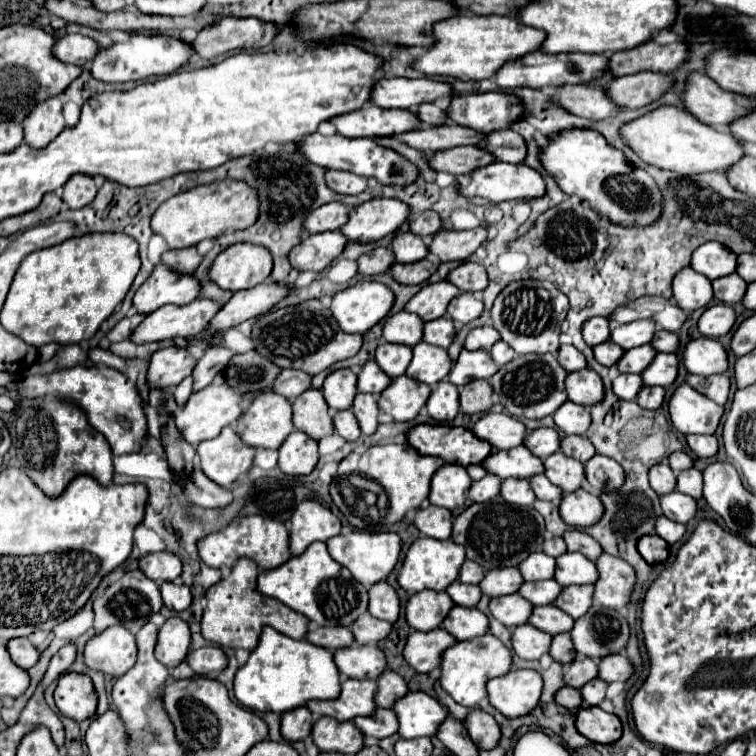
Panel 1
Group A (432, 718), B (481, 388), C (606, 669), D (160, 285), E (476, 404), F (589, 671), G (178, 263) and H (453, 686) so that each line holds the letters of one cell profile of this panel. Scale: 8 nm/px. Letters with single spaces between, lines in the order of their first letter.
A
B E
C
D
F
G
H

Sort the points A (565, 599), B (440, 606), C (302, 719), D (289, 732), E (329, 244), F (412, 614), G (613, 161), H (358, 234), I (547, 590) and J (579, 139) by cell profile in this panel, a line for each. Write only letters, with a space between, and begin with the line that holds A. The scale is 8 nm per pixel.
A
B F
C D
E
G J
H
I

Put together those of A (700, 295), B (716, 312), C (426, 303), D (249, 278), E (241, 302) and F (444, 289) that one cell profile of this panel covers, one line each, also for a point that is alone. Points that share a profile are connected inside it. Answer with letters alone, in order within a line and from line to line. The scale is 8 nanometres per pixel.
A
B
C F
D
E

